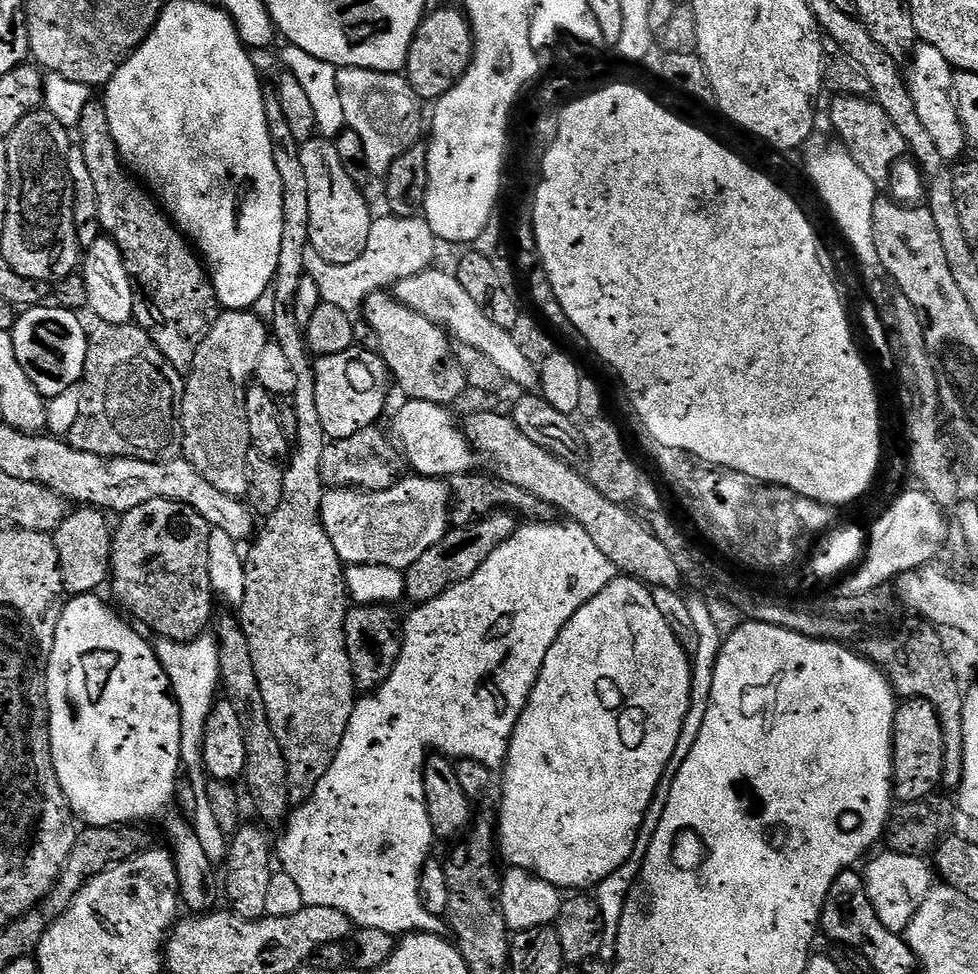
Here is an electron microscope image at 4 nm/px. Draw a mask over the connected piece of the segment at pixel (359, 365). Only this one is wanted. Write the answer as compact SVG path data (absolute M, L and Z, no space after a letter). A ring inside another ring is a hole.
M353 346L342 354L319 357L314 367L318 418L322 418L322 430L328 440L350 438L350 434L358 434L358 430L371 428L379 421L376 419L383 414L388 400L388 384L390 388L390 373L379 354Z

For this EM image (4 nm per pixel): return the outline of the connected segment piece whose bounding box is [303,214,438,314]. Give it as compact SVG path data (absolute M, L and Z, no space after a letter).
M391 214L383 215L373 219L364 252L350 264L330 264L324 258L320 258L314 246L307 244L304 253L304 273L317 283L323 303L354 314L363 307L371 293L395 287L399 281L412 278L415 274L433 267L438 241L428 220L420 214L404 219Z

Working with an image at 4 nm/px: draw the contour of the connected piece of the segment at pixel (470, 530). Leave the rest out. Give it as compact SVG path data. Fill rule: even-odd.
M505 510L495 511L487 519L468 524L465 528L453 527L438 546L430 546L430 550L426 550L426 554L422 554L422 558L404 572L407 599L419 606L438 598L455 584L461 584L474 574L474 570L478 570L478 566L482 566L482 562L486 562L486 558L490 558L490 554L494 554L494 550L498 550L498 546L502 546L502 542L515 534L517 527L517 517Z

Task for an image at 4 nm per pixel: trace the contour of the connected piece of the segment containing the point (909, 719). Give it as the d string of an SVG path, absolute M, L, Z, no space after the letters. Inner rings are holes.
M928 699L904 700L897 707L892 730L892 757L893 795L899 803L925 800L935 793L941 783L944 739L940 719Z

